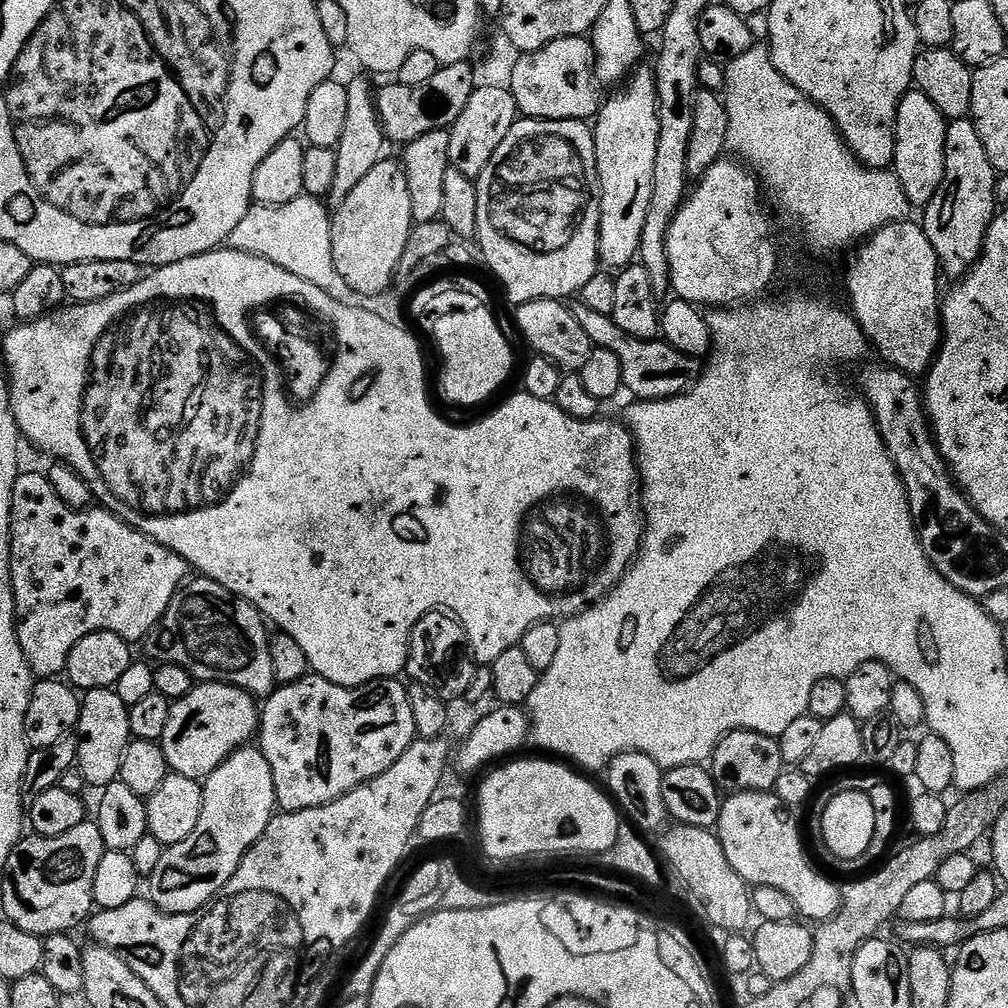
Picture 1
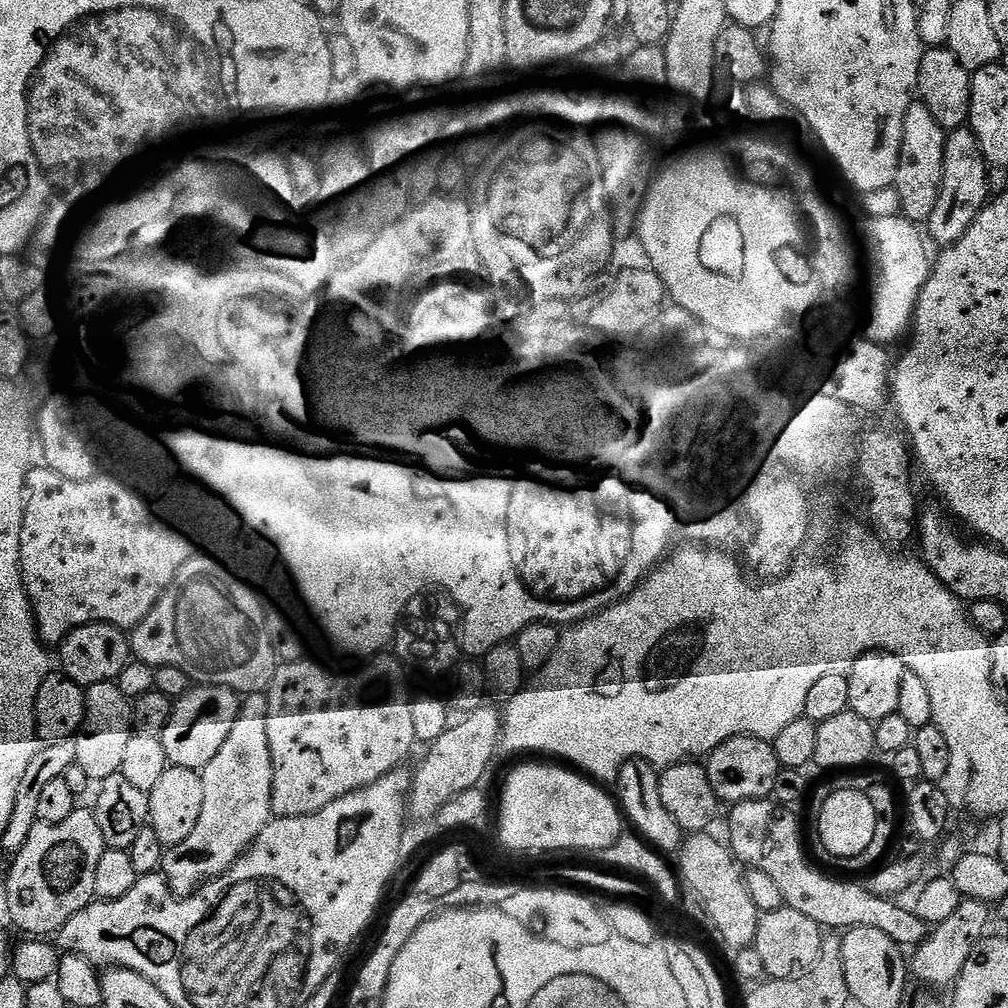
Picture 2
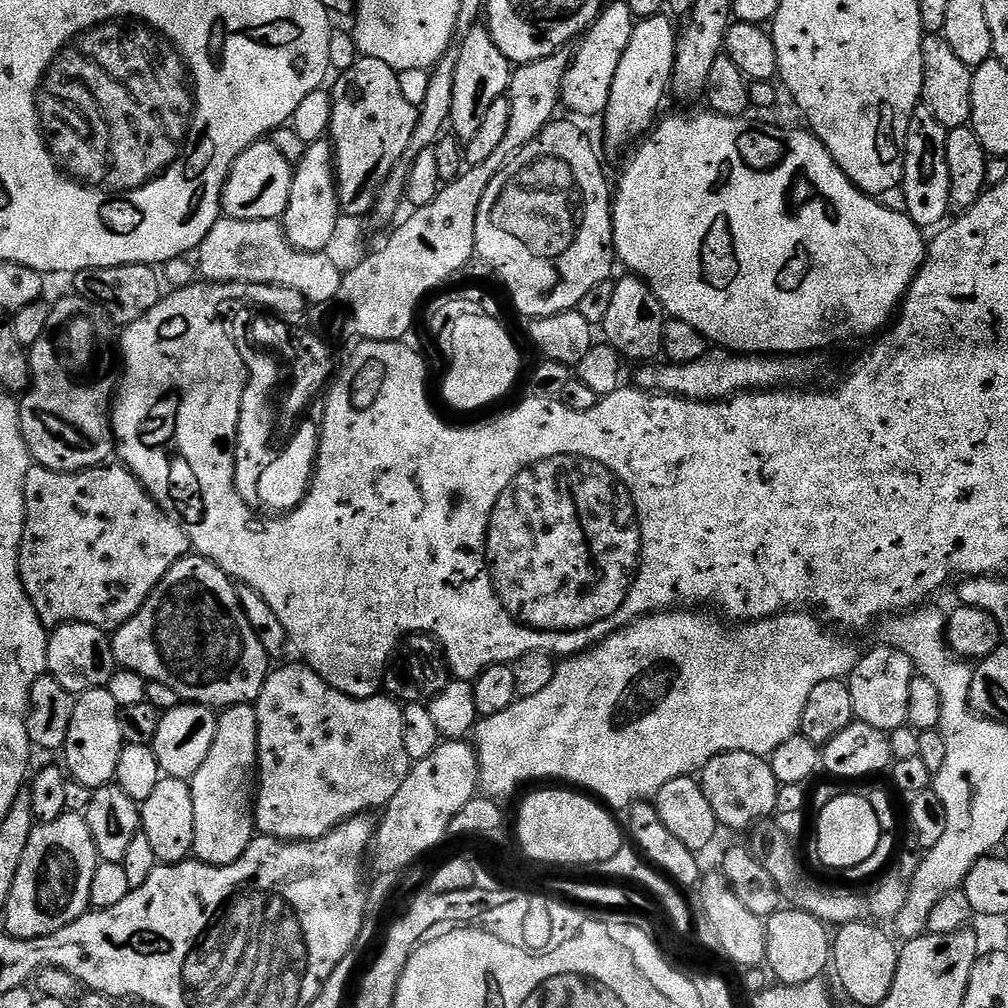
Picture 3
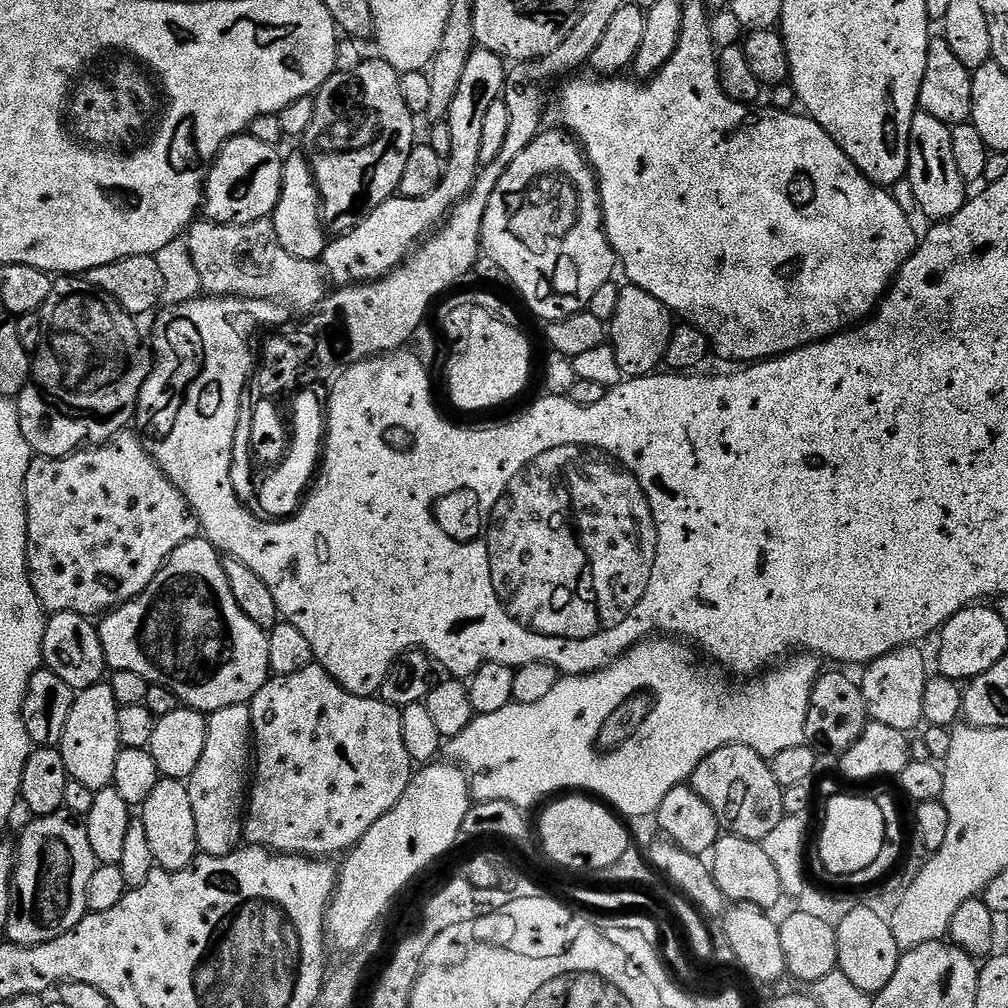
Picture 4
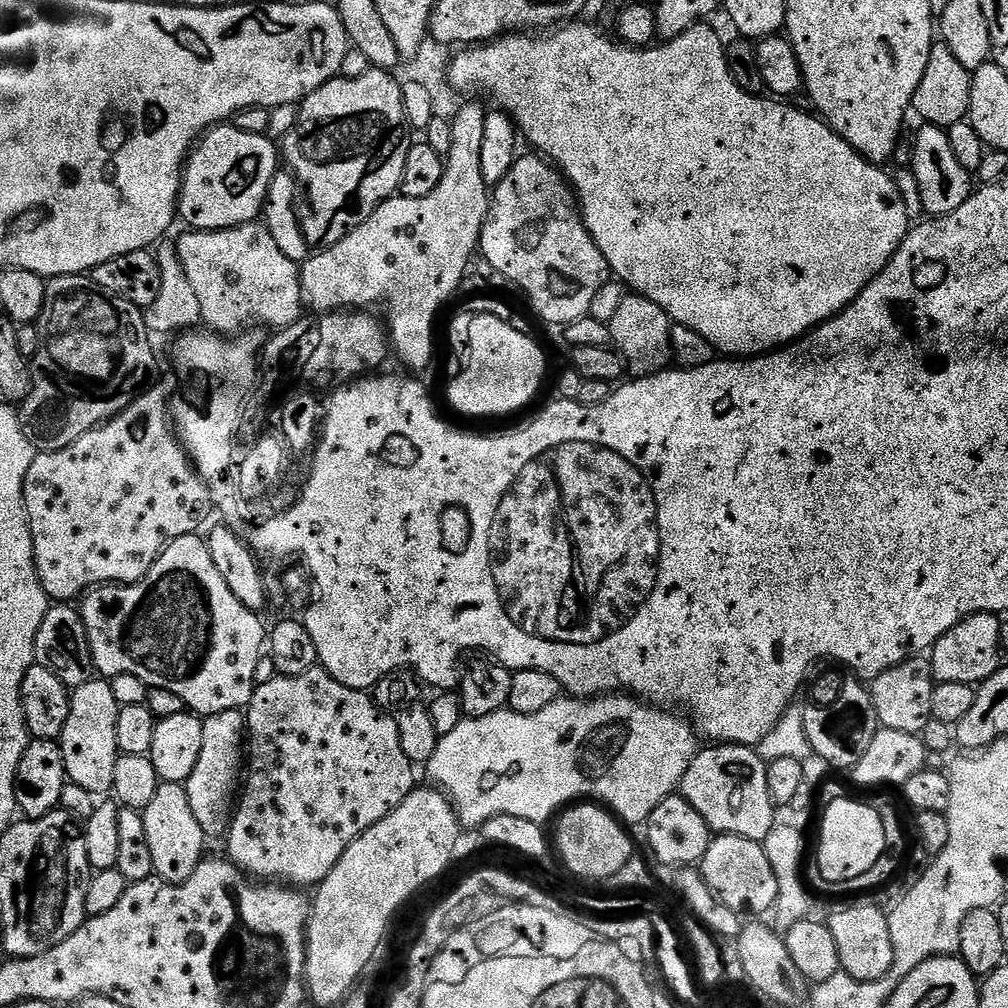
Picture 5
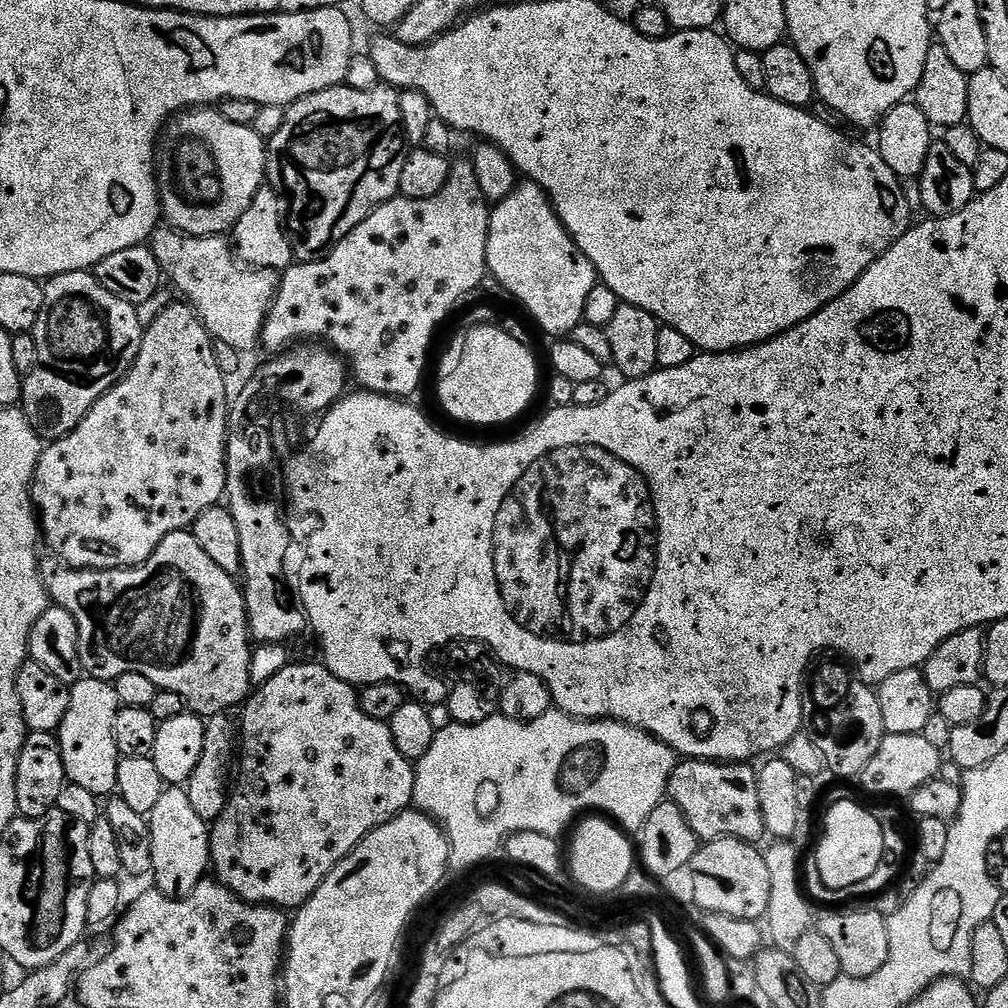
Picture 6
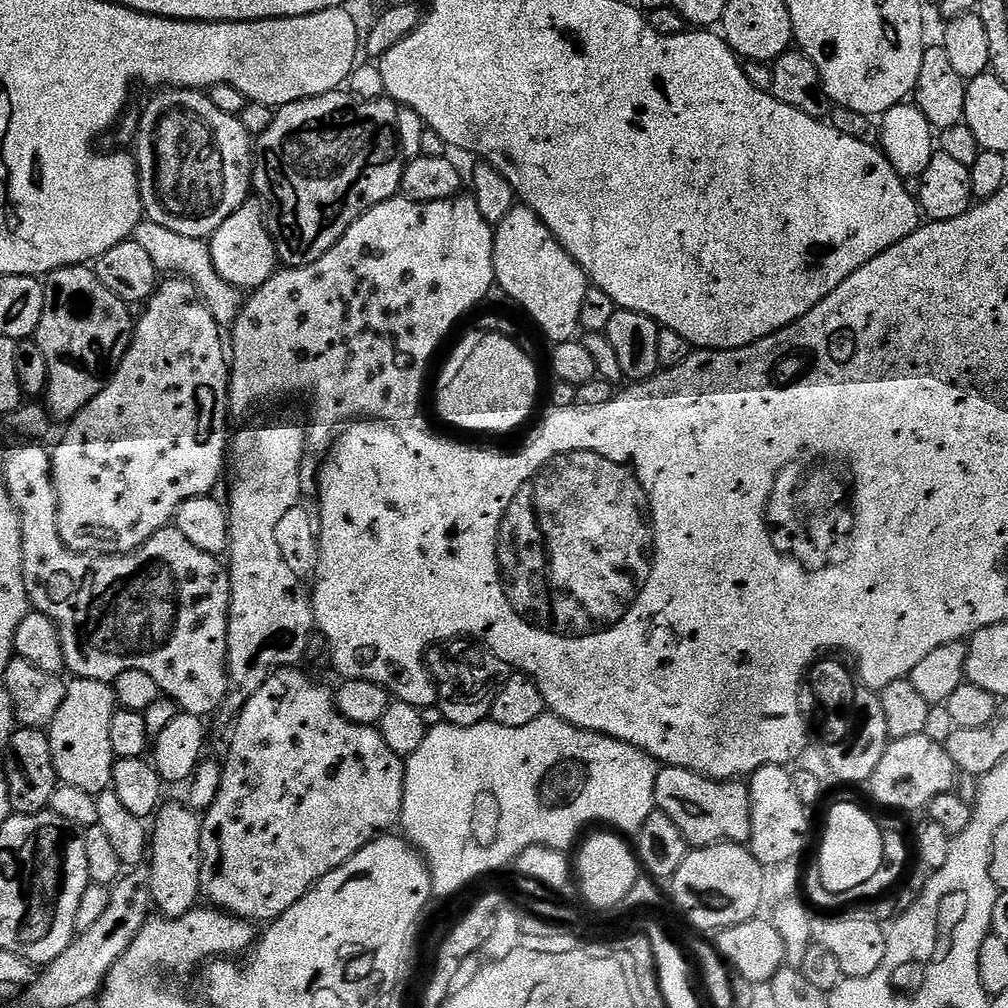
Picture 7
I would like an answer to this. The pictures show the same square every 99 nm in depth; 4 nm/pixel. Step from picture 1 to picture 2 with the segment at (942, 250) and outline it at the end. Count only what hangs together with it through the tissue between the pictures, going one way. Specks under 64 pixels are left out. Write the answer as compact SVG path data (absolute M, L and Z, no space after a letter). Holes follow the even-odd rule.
M971 127L953 128L947 133L944 155L944 181L934 214L926 221L927 231L937 245L955 244L966 234L966 230L978 218L978 214L989 203L988 173L990 165L984 159L976 133Z

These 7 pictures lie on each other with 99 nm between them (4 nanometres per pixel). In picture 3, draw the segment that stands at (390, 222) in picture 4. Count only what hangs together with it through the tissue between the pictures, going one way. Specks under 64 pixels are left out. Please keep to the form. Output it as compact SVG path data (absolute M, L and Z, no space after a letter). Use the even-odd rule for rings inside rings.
M475 26L462 37L460 50L456 54L457 68L454 70L454 102L450 128L461 141L467 142L478 134L482 121L498 98L506 95L508 83L512 81L514 65L498 50L491 31L487 27Z

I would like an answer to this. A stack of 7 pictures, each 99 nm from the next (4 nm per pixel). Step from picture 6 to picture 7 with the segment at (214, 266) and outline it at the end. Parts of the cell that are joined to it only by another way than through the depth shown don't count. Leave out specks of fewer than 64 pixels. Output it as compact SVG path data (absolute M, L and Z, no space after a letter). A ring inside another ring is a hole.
M145 219L136 227L134 238L138 246L142 246L146 254L150 254L157 273L175 274L177 277L191 280L200 292L200 299L207 304L210 314L214 314L216 321L222 326L235 324L236 316L242 310L241 289L226 282L226 278L222 278L222 274L214 270L214 258L205 241L186 238L186 234L174 234L174 230L166 230L149 219Z

